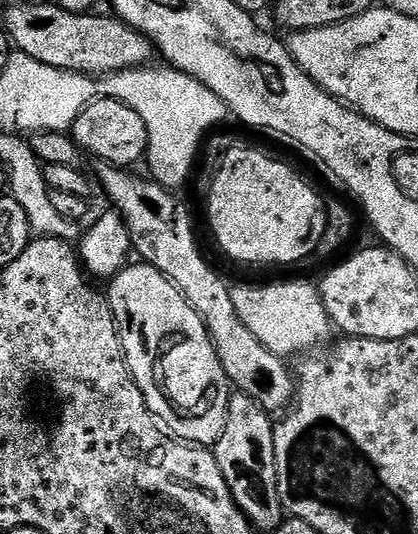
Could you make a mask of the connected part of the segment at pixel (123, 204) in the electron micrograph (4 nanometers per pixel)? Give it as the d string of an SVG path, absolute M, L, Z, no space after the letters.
M102 162L96 163L94 165L95 168L95 176L94 179L97 181L99 179L99 184L101 187L104 188L105 191L107 191L107 196L109 199L111 199L110 207L114 209L114 211L119 215L122 219L124 224L127 226L127 233L129 234L129 238L131 239L131 246L132 249L136 253L140 252L142 259L146 261L146 263L150 264L152 268L157 269L159 273L162 274L162 276L167 277L168 280L171 281L172 284L174 284L175 288L181 295L187 299L189 302L189 306L193 306L193 310L197 314L197 318L201 318L201 322L205 326L205 330L209 334L209 338L213 342L213 346L215 347L215 350L217 352L217 358L221 362L221 366L225 370L225 374L227 375L228 380L231 381L232 389L236 393L243 393L247 395L249 398L256 400L260 404L260 406L263 407L264 411L266 411L268 414L275 414L275 412L282 413L284 410L290 409L292 403L293 403L293 397L295 395L295 385L296 381L293 379L293 372L291 376L291 372L289 369L286 368L284 357L278 356L276 352L270 352L265 345L259 341L257 338L257 334L253 334L253 330L249 330L249 326L245 326L245 322L241 322L241 314L237 314L237 306L233 306L233 291L230 287L227 288L227 284L225 281L222 280L221 277L218 276L217 273L214 272L213 269L210 268L209 265L207 265L207 260L205 257L202 256L201 253L199 253L199 244L197 241L195 241L195 228L193 225L191 225L191 216L189 213L186 212L185 209L182 208L181 205L178 204L177 201L174 200L172 193L168 191L168 189L163 188L160 186L160 184L155 183L154 180L150 178L144 178L142 180L139 176L134 176L134 171L125 169L125 168L116 168L113 164L105 164Z

